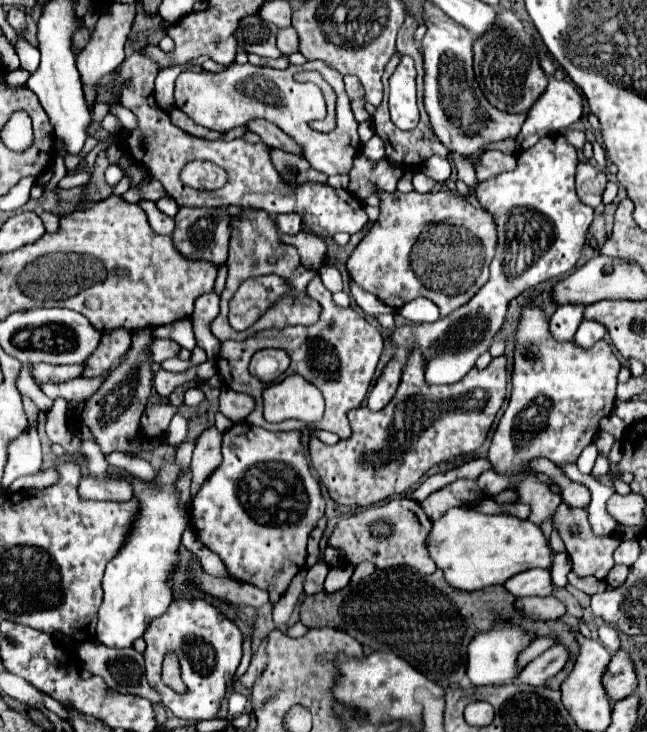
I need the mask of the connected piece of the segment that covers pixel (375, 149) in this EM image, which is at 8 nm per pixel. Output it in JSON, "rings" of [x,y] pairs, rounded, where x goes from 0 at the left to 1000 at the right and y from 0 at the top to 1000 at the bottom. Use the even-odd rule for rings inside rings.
{"rings":[[[580,183],[564,199],[561,199],[561,210],[567,213],[567,216],[573,216],[573,219],[589,219],[589,216],[595,216],[595,202],[592,202],[592,191]]]}

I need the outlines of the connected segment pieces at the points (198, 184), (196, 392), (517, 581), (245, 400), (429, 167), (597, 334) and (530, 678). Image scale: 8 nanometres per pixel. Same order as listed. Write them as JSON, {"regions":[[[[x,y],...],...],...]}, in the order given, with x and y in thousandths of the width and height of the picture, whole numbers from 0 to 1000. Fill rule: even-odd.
{"regions":[[[[303,219],[280,232],[280,249],[301,260],[335,260],[348,254],[351,238],[338,227],[317,227],[312,220]]],[[[295,530],[295,533],[289,533],[284,538],[286,555],[308,555],[314,546],[317,546],[317,538],[314,538],[314,533],[308,533],[308,530]]],[[[824,776],[815,781],[805,781],[781,795],[781,803],[787,809],[796,809],[796,814],[852,814],[855,795],[849,779]]],[[[342,530],[342,566],[351,568],[357,577],[376,577],[379,568],[391,560],[391,544],[379,541],[372,536],[360,536],[357,530]]],[[[674,212],[663,216],[651,232],[674,249],[685,249],[697,240],[697,225],[692,217]]],[[[901,437],[898,445],[889,454],[889,467],[898,470],[901,475],[913,475],[923,464],[929,464],[935,459],[935,445],[929,440],[920,437]]],[[[861,880],[861,883],[849,885],[845,891],[839,891],[836,896],[830,896],[824,904],[818,904],[802,923],[802,932],[821,934],[821,937],[836,937],[836,934],[842,934],[845,926],[858,923],[876,904],[879,904],[876,883]]]]}

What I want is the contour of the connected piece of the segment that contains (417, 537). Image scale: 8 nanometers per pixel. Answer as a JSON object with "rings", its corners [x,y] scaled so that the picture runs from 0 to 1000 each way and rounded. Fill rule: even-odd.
{"rings":[[[607,680],[604,686],[592,691],[573,691],[561,697],[558,702],[549,702],[543,708],[530,708],[515,732],[509,735],[509,743],[515,749],[524,749],[533,757],[533,765],[555,770],[561,765],[573,765],[583,770],[583,776],[607,776],[614,770],[632,770],[645,776],[651,784],[669,784],[672,781],[672,768],[663,760],[660,751],[660,735],[666,727],[669,713],[657,705],[651,697],[648,686],[638,686],[632,680]],[[583,710],[595,710],[604,719],[601,732],[580,732],[577,730],[577,716]]]}

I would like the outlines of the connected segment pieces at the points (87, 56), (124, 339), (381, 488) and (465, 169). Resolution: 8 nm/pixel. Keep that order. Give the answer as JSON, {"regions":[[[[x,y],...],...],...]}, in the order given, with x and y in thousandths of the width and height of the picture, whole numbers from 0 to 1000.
{"regions":[[[[172,3],[168,8],[162,8],[156,14],[147,46],[141,49],[141,55],[134,57],[128,71],[119,77],[119,93],[122,93],[125,109],[128,109],[128,123],[131,123],[134,139],[147,137],[147,128],[150,128],[147,115],[159,107],[159,101],[168,101],[168,98],[181,96],[181,90],[193,82],[190,63],[193,63],[193,55],[196,55],[202,38],[206,38],[209,19],[212,19],[212,8],[209,5],[175,5]]],[[[181,448],[181,454],[162,454],[156,462],[156,475],[144,481],[144,486],[131,495],[134,505],[131,514],[156,514],[165,511],[168,503],[181,500],[187,489],[202,475],[202,456],[190,448]]],[[[641,475],[632,484],[632,492],[623,503],[623,514],[614,530],[611,544],[586,563],[573,563],[567,555],[546,557],[539,563],[539,577],[546,585],[546,596],[533,604],[521,604],[515,609],[505,609],[493,604],[490,598],[481,598],[478,604],[478,620],[484,628],[484,639],[490,642],[496,658],[505,664],[512,680],[527,691],[573,691],[589,683],[598,683],[601,678],[620,675],[632,669],[648,653],[672,634],[728,620],[753,598],[753,590],[765,574],[765,566],[771,563],[777,546],[781,546],[781,527],[784,527],[784,511],[781,511],[781,486],[762,489],[753,503],[737,505],[728,503],[722,514],[716,514],[703,525],[672,527],[657,519],[657,492],[648,475]]],[[[694,208],[694,216],[700,219],[700,224],[706,230],[706,243],[716,246],[725,255],[737,255],[740,247],[734,243],[734,230],[728,227],[731,219],[725,219],[725,216],[719,216],[719,213],[706,210],[706,208]]]]}

